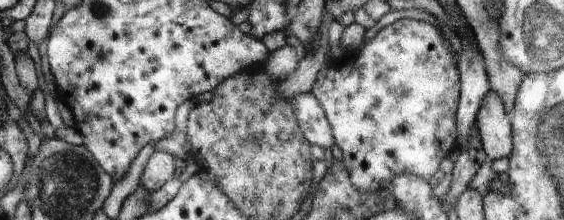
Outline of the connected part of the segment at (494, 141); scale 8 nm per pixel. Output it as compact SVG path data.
M489 90L476 115L476 131L491 161L509 157L513 151L512 125L499 94Z

